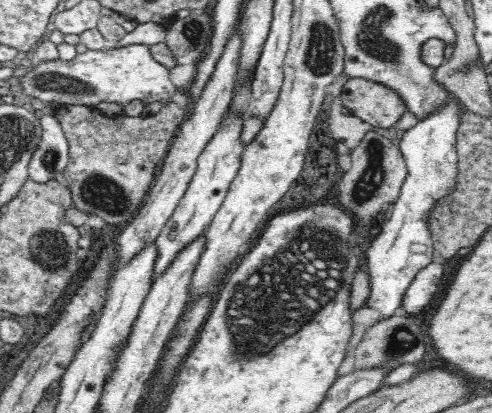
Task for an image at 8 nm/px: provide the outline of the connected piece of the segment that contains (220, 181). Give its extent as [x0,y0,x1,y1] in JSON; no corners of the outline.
[153,105,247,280]

